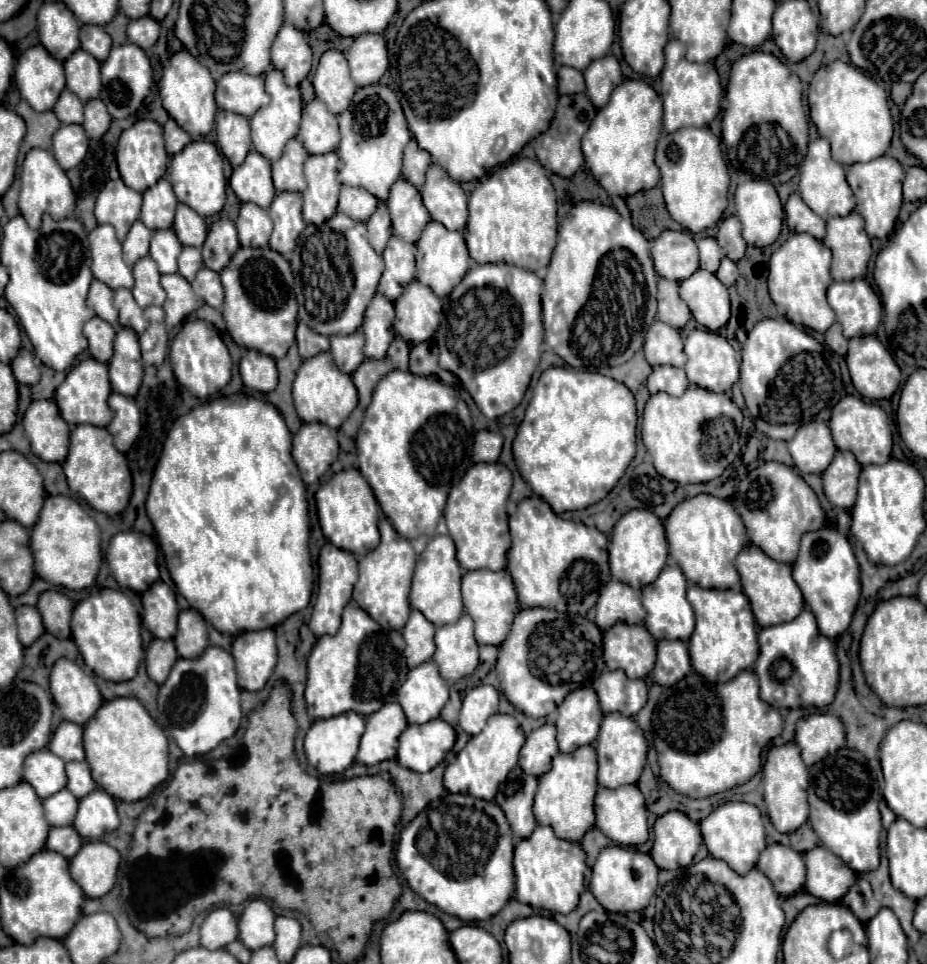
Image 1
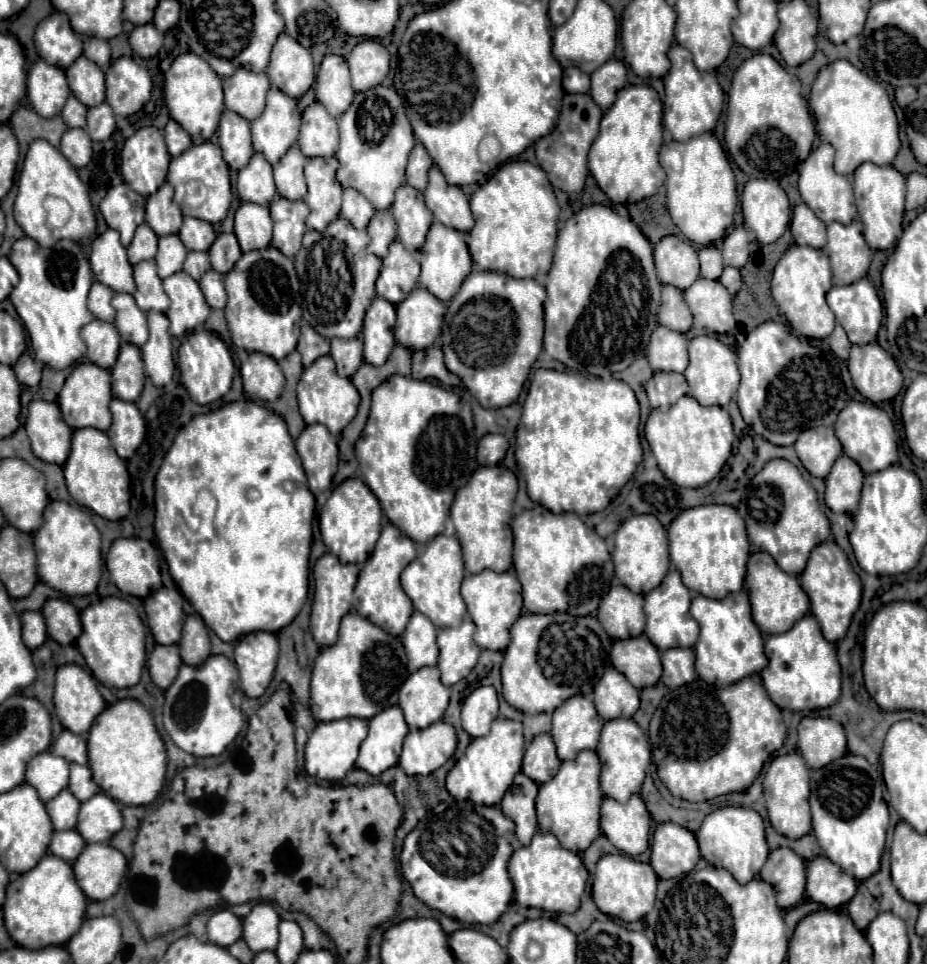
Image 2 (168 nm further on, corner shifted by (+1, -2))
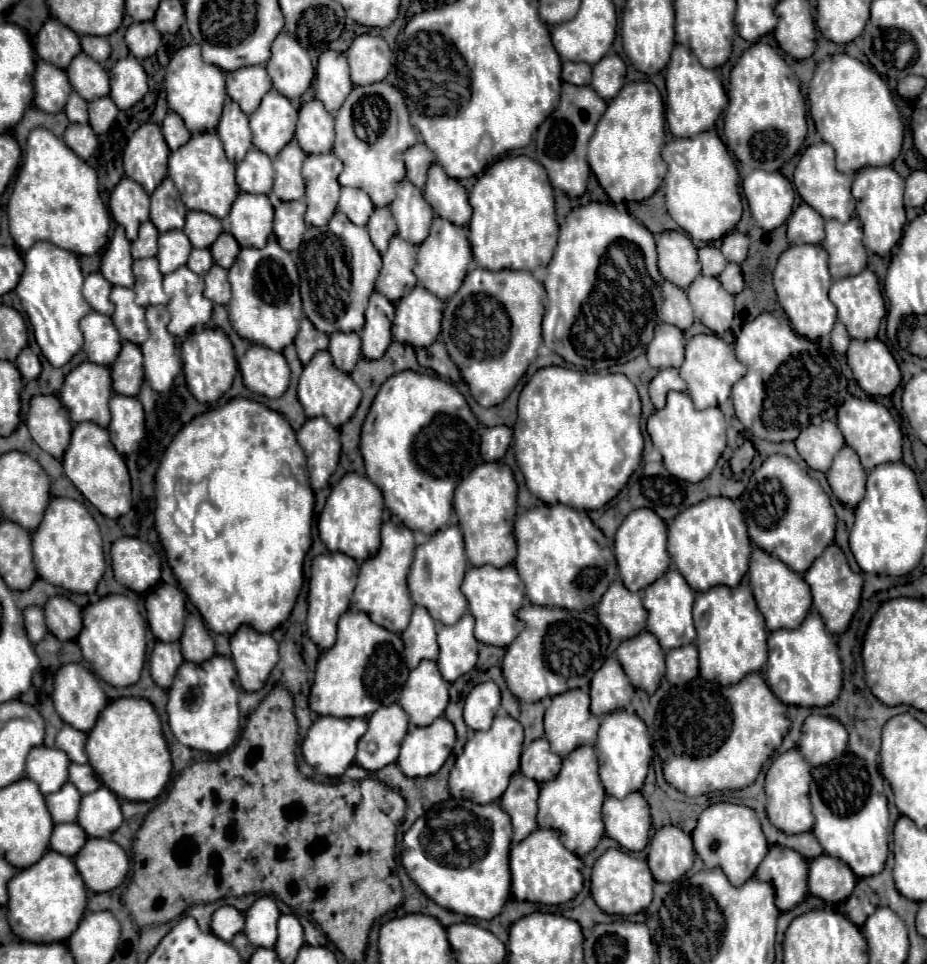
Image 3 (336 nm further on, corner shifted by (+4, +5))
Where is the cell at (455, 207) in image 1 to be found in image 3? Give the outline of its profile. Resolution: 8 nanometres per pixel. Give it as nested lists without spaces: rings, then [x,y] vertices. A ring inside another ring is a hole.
[[[438,164],[430,166],[428,180],[424,186],[424,196],[426,196],[426,202],[434,208],[434,212],[440,218],[450,220],[456,226],[468,224],[468,220],[472,216],[472,208],[468,204],[468,194],[464,190],[464,186],[460,186],[454,178],[446,176],[442,166],[438,166]]]

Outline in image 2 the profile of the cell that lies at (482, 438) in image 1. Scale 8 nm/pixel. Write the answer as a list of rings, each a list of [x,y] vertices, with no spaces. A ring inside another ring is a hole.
[[[485,435],[477,445],[477,463],[479,465],[499,465],[509,449],[505,435]]]

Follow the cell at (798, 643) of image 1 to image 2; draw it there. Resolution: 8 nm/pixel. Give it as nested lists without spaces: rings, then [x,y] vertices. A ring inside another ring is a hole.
[[[805,615],[795,627],[781,635],[771,635],[765,641],[769,665],[761,671],[763,685],[779,709],[805,711],[831,707],[841,695],[841,667],[835,645],[821,635],[821,627],[813,615]]]

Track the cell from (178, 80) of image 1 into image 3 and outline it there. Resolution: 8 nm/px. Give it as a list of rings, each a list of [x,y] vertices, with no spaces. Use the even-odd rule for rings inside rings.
[[[196,44],[184,46],[172,56],[172,60],[166,68],[164,90],[166,90],[168,106],[174,112],[178,112],[178,116],[182,116],[186,128],[190,128],[192,134],[208,132],[208,130],[216,128],[216,124],[220,120],[220,114],[222,114],[224,98],[226,98],[224,72],[214,64],[206,64],[202,60],[200,48]]]

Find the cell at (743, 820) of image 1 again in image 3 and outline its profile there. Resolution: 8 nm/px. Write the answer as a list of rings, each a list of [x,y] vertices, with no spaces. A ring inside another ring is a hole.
[[[718,802],[708,806],[698,818],[698,826],[692,832],[692,840],[694,850],[702,858],[704,866],[722,868],[734,886],[742,886],[746,880],[750,880],[768,852],[768,842],[762,834],[756,812],[748,806],[730,802]]]

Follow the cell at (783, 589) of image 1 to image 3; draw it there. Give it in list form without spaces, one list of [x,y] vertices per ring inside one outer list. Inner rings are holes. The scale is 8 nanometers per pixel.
[[[756,548],[750,556],[748,578],[750,578],[750,586],[754,592],[758,610],[762,612],[768,630],[798,628],[798,624],[802,624],[804,616],[808,614],[812,606],[812,596],[810,596],[810,586],[798,572],[786,568],[786,564],[782,564],[778,558]]]

